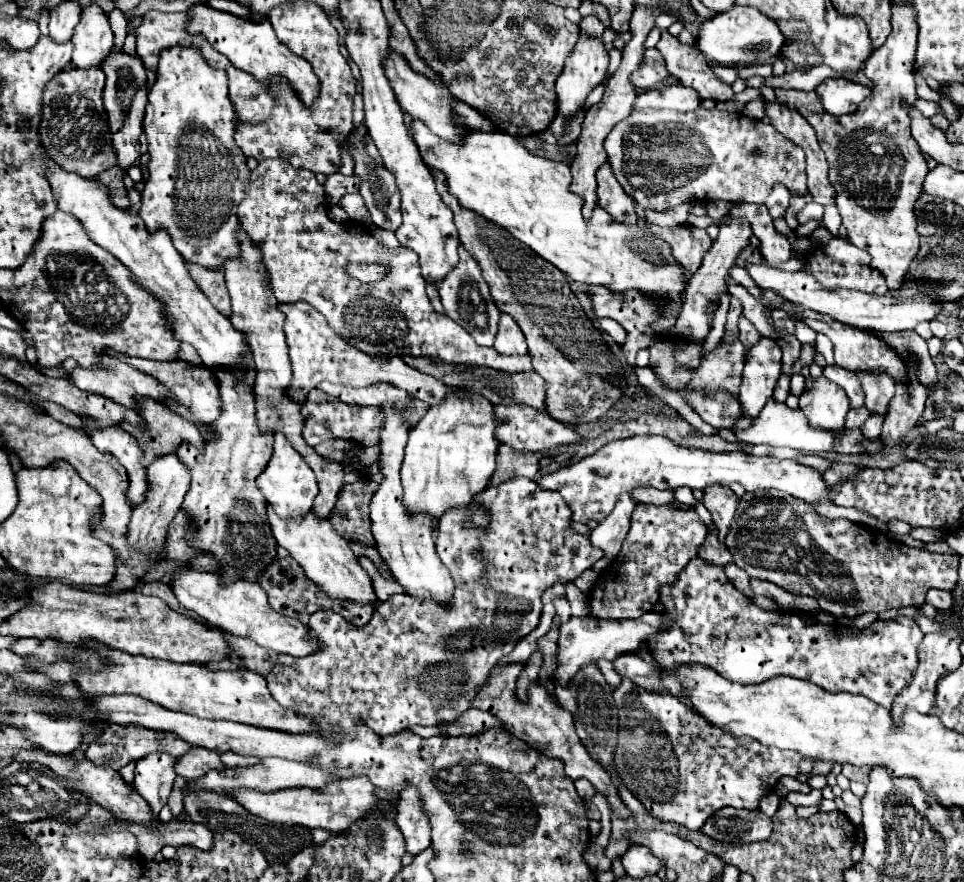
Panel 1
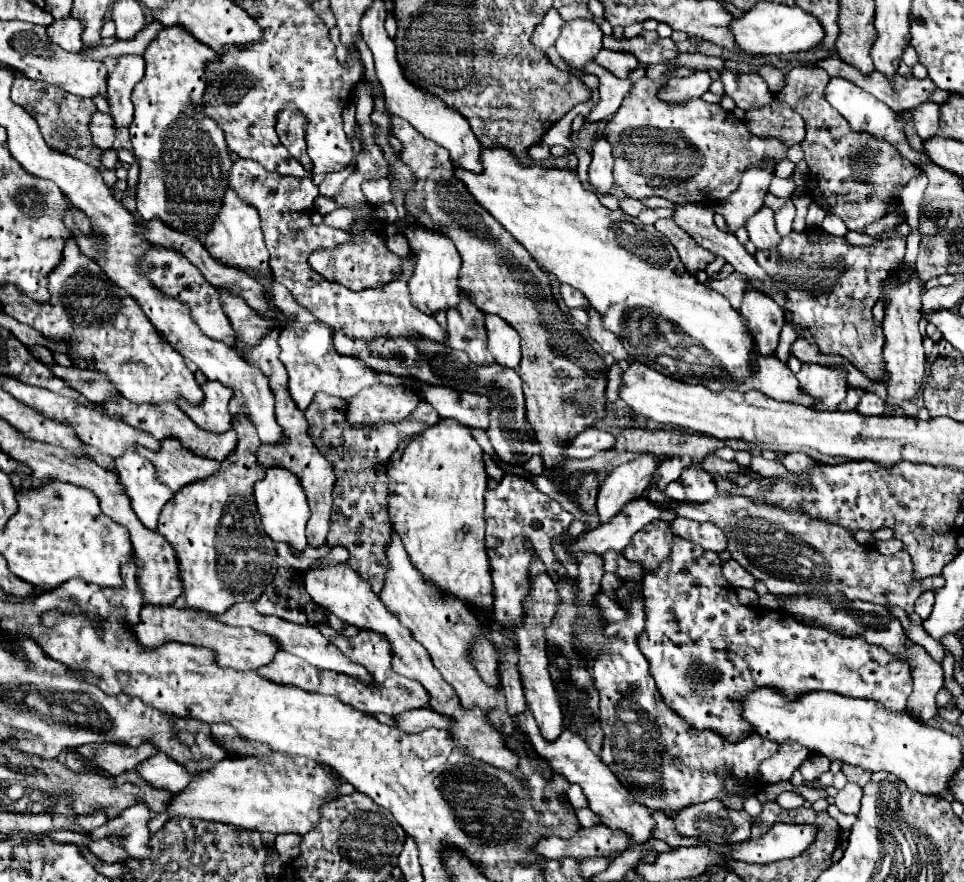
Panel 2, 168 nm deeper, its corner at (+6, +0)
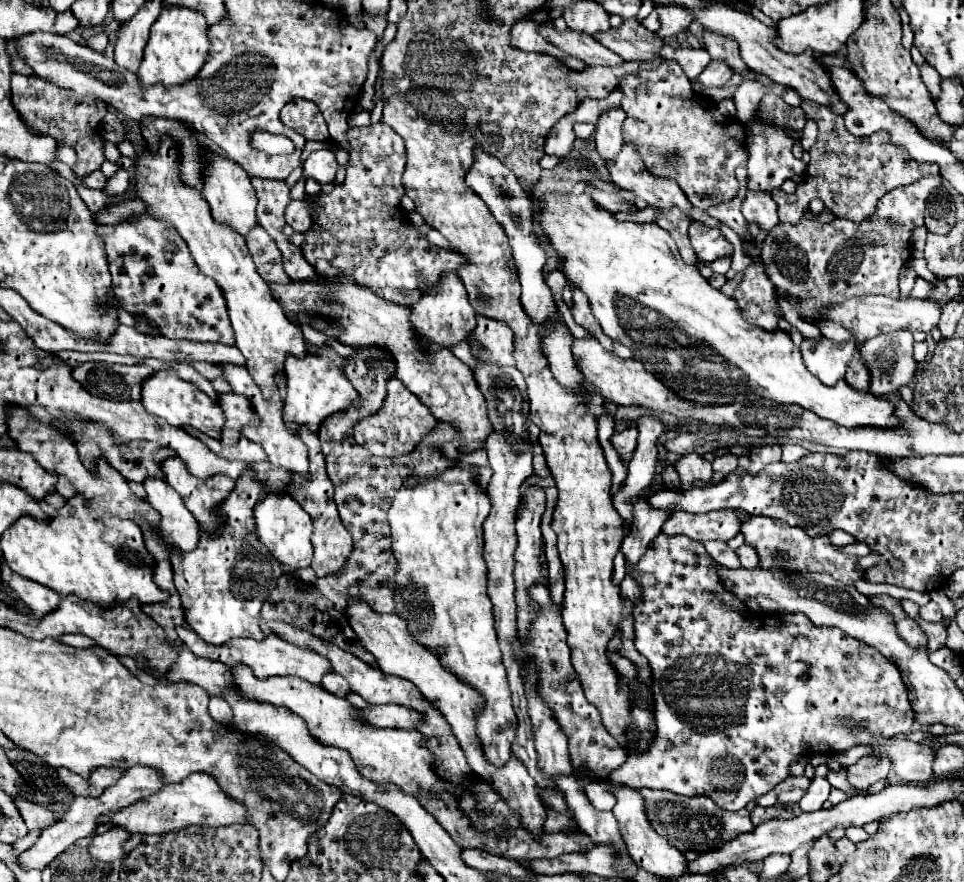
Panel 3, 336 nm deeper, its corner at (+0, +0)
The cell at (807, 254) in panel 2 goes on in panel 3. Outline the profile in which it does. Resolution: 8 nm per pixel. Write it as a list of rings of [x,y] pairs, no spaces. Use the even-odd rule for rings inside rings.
[[[938,175],[920,178],[914,184],[894,188],[884,194],[876,210],[870,218],[862,222],[850,222],[844,218],[836,218],[830,224],[822,224],[812,218],[802,218],[798,224],[782,224],[774,226],[762,242],[762,262],[768,278],[774,282],[778,290],[786,290],[790,294],[798,294],[802,298],[802,308],[806,310],[806,320],[814,320],[814,316],[828,306],[830,302],[844,302],[848,296],[868,296],[882,294],[888,298],[898,298],[898,278],[900,270],[910,258],[910,236],[916,226],[924,226],[924,210],[926,200],[935,188],[942,186],[942,177]]]

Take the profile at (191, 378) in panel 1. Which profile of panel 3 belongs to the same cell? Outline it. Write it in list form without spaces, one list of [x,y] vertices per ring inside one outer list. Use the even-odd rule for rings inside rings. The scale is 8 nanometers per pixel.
[[[238,394],[220,396],[220,406],[226,416],[226,430],[222,432],[222,446],[232,446],[238,442],[244,426],[258,426],[258,416],[250,402]]]

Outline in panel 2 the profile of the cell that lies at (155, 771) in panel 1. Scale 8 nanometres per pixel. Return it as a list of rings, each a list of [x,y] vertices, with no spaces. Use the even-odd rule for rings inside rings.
[[[138,798],[136,804],[132,804],[130,808],[122,810],[118,818],[108,820],[104,826],[96,828],[92,832],[92,838],[106,838],[106,836],[122,836],[126,838],[126,846],[124,850],[128,852],[130,858],[150,858],[152,850],[150,850],[150,830],[148,830],[148,822],[150,822],[150,808],[148,804]]]

